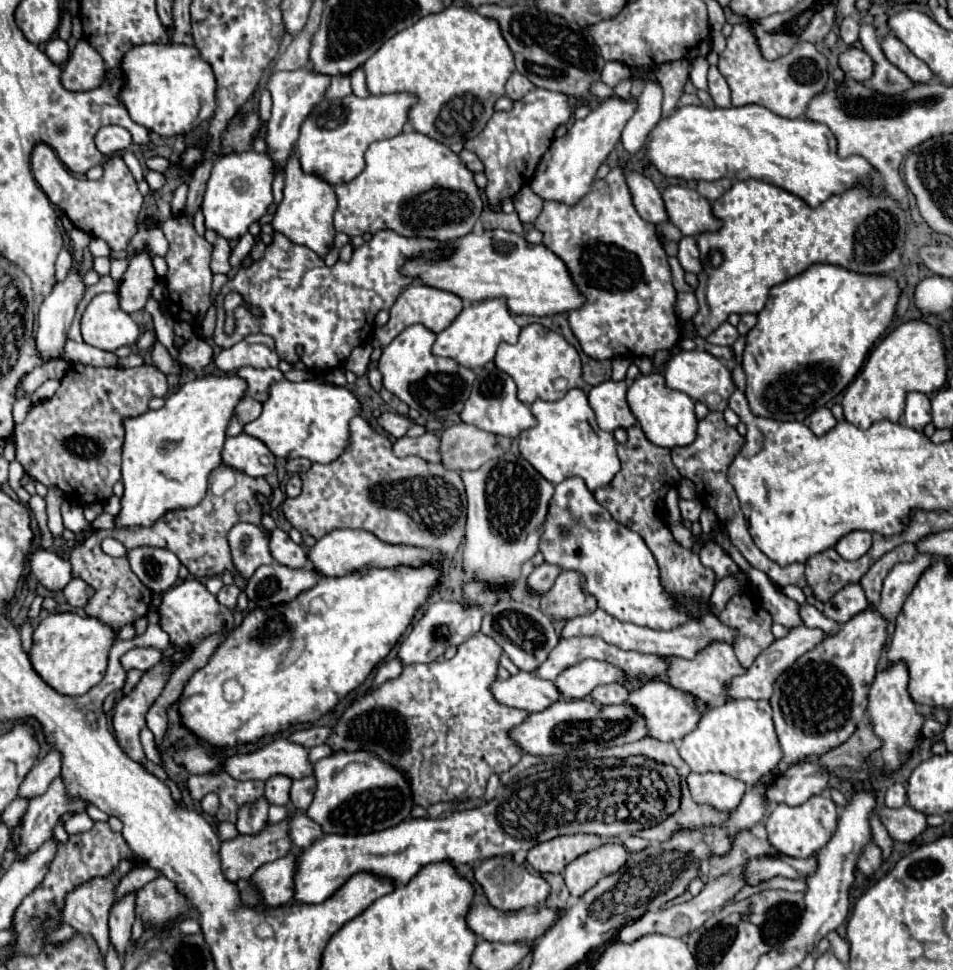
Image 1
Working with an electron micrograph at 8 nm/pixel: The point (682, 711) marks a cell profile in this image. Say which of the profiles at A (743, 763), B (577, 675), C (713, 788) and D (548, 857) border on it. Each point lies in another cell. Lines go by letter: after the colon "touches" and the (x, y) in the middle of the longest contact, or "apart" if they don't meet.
A: touches (694, 728)
B: touches (637, 689)
C: apart
D: apart

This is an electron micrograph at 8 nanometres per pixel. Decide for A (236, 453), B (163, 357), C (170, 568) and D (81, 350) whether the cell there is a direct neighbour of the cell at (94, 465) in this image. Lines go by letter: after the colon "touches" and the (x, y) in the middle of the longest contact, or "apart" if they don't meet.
A: apart
B: touches (160, 370)
C: apart
D: touches (92, 365)

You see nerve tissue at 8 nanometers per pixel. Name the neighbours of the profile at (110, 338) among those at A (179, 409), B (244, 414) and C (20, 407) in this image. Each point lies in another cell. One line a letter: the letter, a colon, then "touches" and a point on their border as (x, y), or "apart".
A: apart
B: apart
C: apart

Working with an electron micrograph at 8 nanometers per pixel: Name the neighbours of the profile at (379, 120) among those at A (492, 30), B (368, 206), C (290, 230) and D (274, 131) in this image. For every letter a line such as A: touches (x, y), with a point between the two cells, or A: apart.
A: touches (398, 92)
B: touches (365, 159)
C: touches (310, 172)
D: touches (303, 123)

